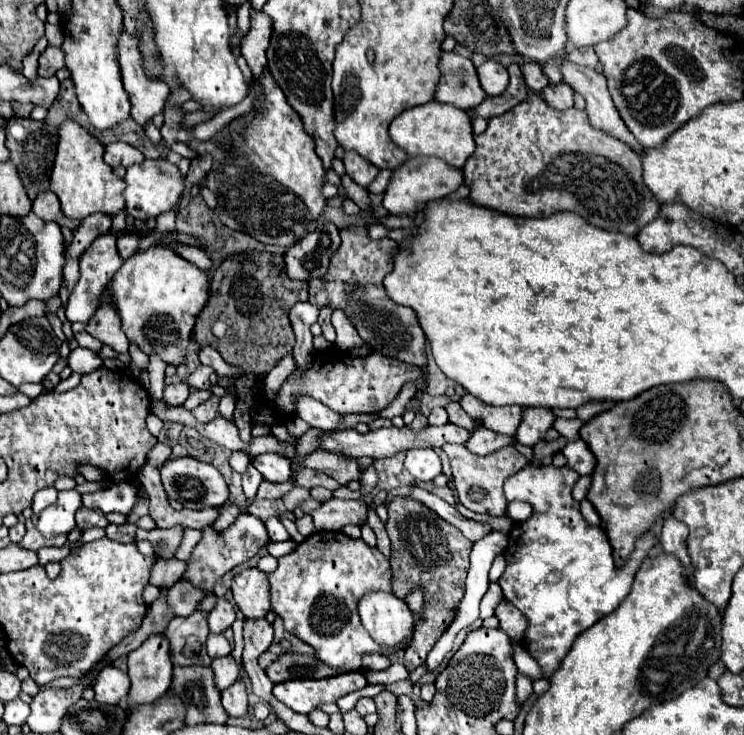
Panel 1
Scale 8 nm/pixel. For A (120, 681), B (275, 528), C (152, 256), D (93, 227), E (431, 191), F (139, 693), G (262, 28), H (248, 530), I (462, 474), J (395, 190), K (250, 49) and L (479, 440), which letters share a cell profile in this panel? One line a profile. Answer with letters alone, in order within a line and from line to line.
A
B
C
D
E J
F
G K
H
I
L

